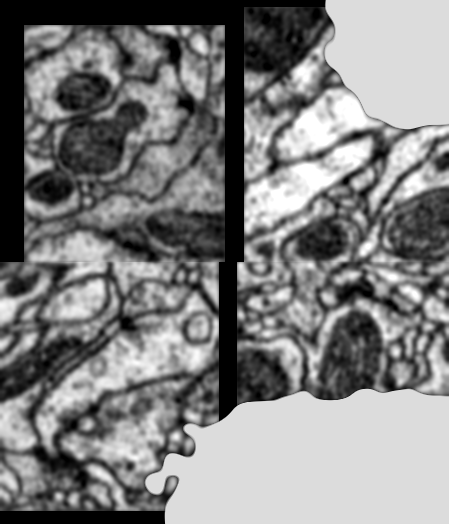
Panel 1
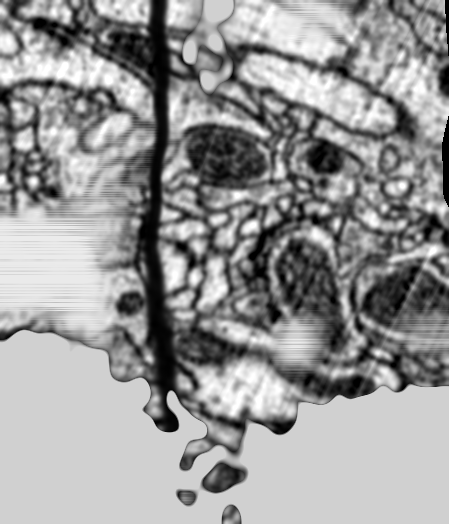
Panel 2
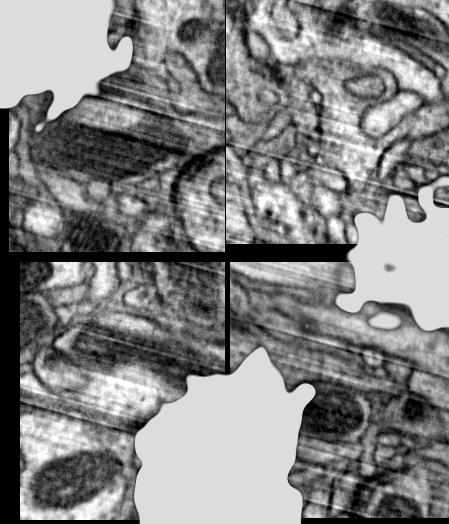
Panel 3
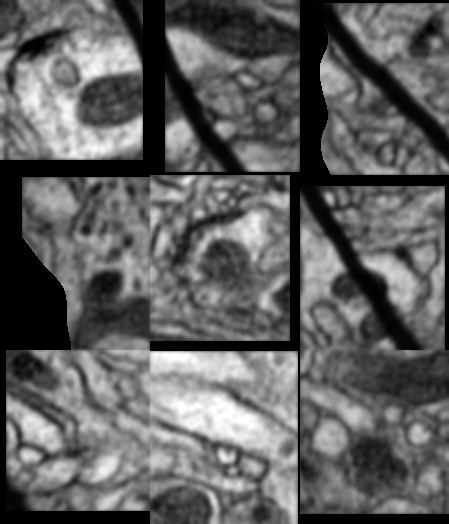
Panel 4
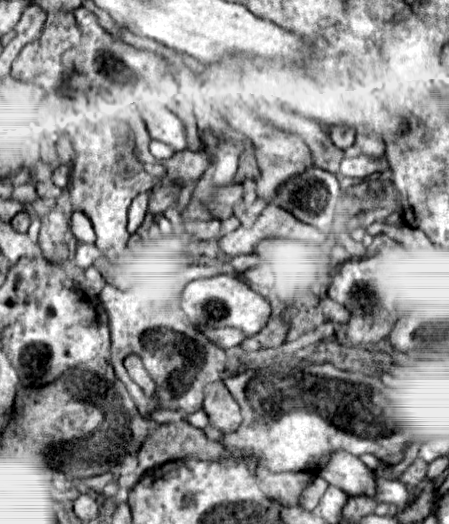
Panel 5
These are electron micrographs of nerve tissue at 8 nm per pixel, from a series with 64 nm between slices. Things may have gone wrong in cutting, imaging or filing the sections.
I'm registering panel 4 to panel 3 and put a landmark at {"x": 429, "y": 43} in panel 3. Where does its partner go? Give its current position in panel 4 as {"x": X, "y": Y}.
{"x": 63, "y": 394}

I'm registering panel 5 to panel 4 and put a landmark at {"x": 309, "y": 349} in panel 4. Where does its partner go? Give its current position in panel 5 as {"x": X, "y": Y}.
{"x": 125, "y": 400}

